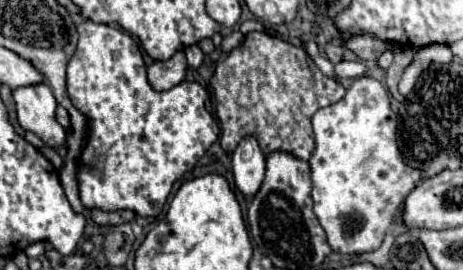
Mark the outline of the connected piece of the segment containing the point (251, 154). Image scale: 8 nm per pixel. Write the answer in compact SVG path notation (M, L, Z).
M254 137L240 141L232 155L232 173L236 189L248 199L254 197L264 181L264 155Z

